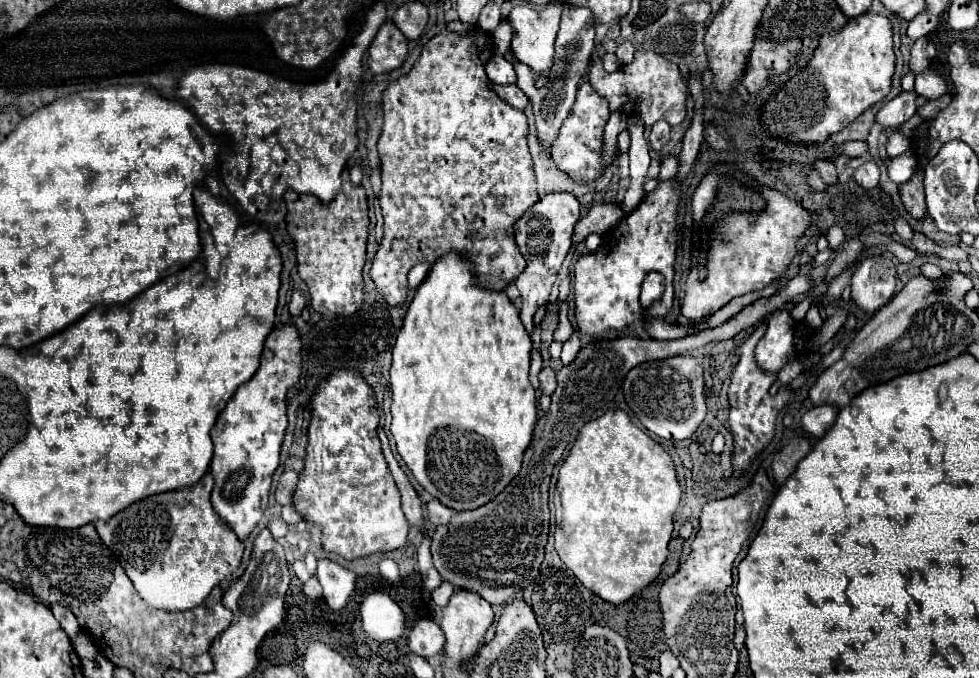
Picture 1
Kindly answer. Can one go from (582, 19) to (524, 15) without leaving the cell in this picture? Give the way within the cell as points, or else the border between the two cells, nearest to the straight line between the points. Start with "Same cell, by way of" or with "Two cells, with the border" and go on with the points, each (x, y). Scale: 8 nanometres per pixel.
Two cells, with the border (546, 74), (549, 73), (551, 67), (554, 65), (555, 41), (559, 30), (560, 20), (563, 14), (563, 5)

